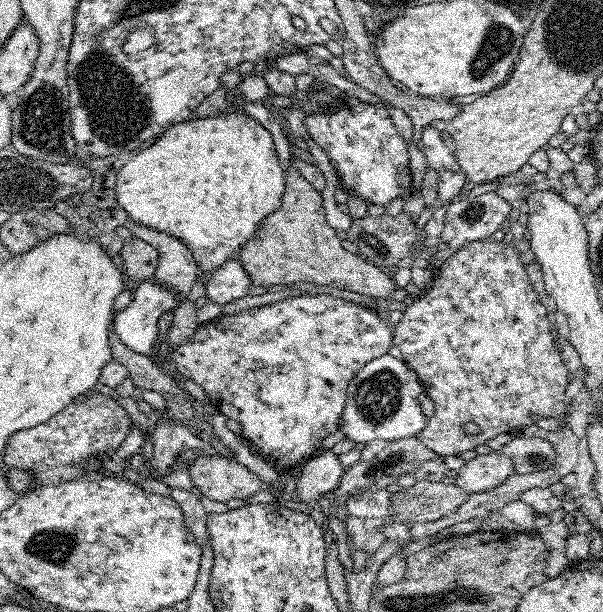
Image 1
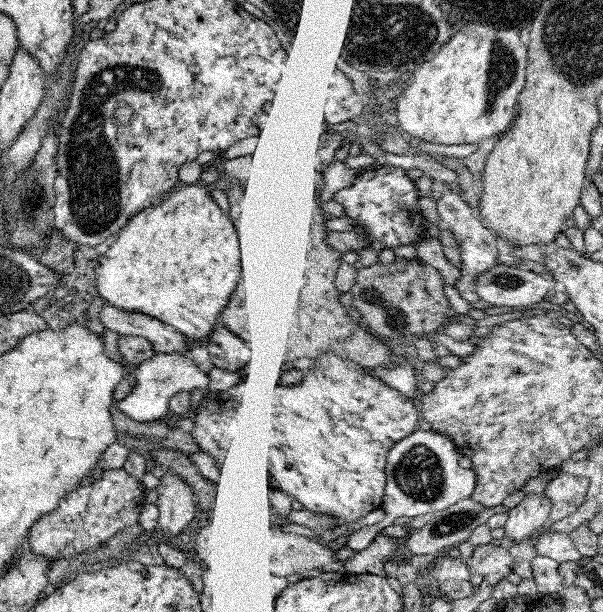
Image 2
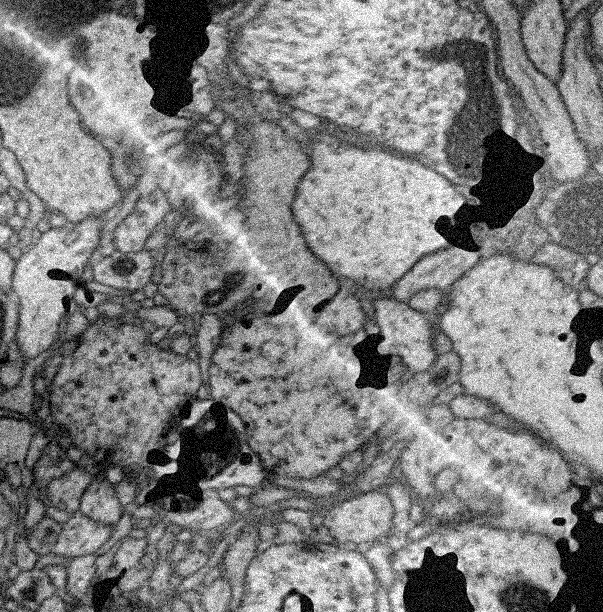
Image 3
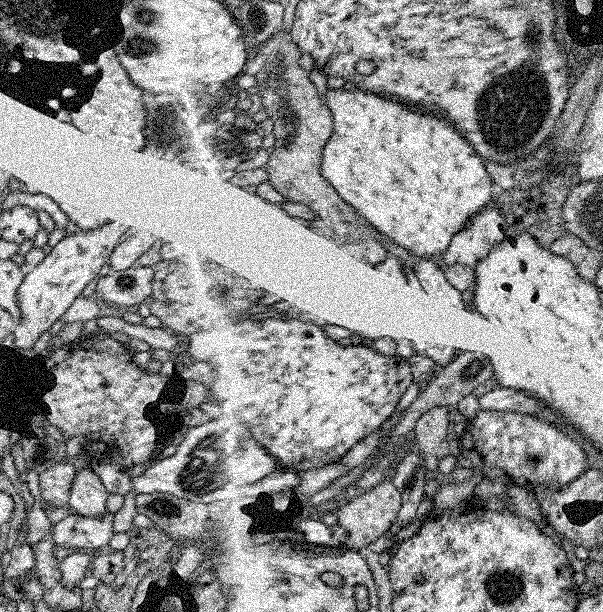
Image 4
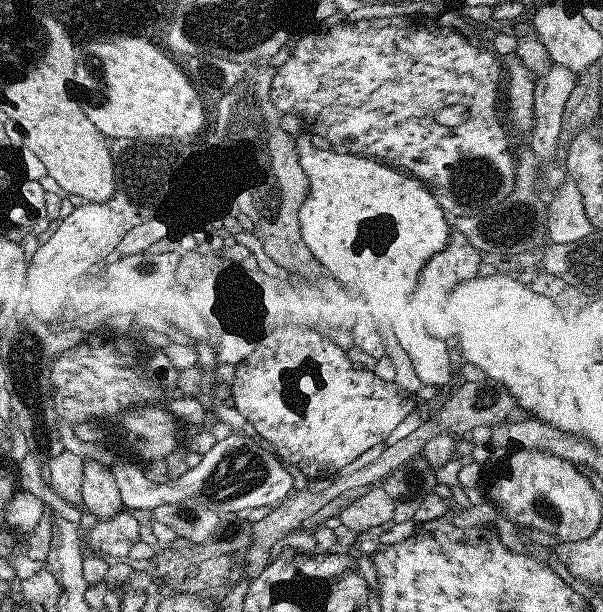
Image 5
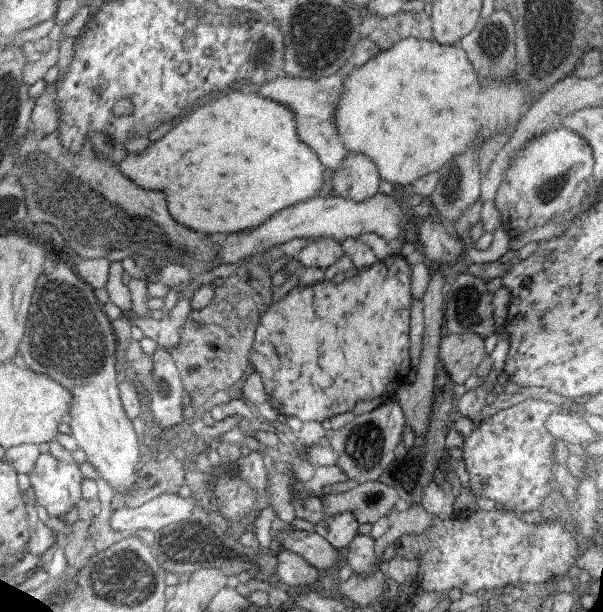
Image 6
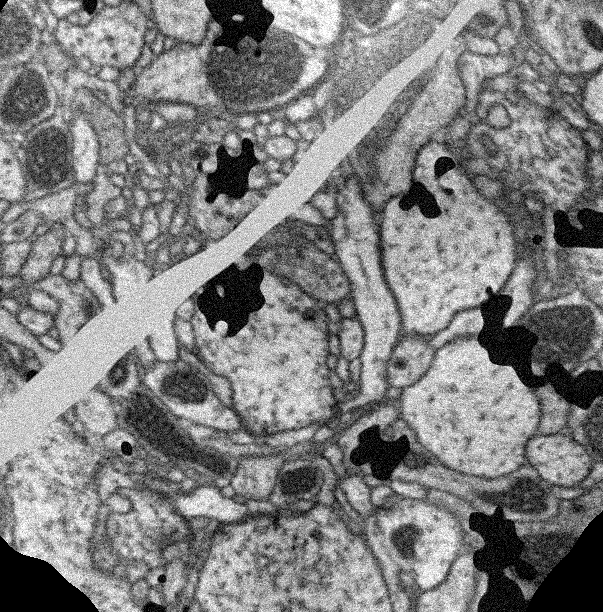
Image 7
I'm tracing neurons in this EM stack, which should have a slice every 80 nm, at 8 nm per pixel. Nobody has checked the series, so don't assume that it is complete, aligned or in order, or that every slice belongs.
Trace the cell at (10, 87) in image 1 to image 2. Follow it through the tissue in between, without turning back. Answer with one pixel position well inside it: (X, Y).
(21, 96)

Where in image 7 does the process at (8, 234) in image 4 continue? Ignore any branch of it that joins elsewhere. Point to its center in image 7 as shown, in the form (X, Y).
(115, 36)

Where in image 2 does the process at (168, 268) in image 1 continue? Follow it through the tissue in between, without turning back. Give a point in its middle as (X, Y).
(166, 339)

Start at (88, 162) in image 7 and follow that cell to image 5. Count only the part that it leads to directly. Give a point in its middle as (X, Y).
(2, 259)

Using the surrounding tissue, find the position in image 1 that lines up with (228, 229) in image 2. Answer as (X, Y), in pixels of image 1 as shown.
(274, 151)

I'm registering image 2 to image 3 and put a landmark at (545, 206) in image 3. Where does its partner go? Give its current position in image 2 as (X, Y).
(30, 269)

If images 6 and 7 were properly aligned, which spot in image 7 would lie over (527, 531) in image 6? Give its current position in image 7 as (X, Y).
(70, 544)

